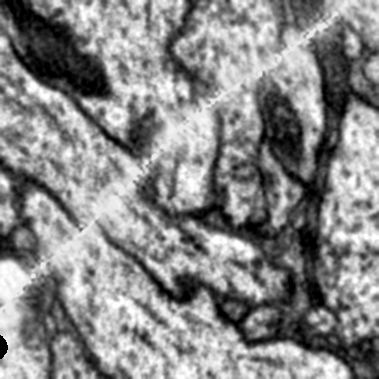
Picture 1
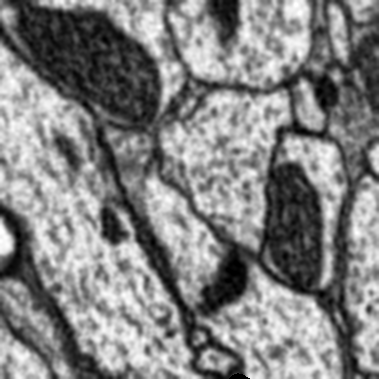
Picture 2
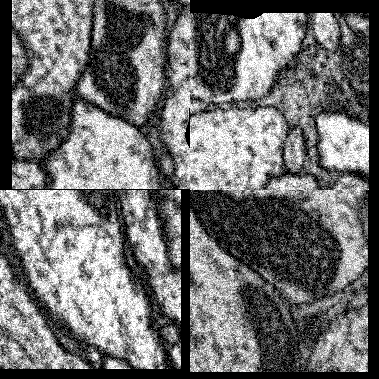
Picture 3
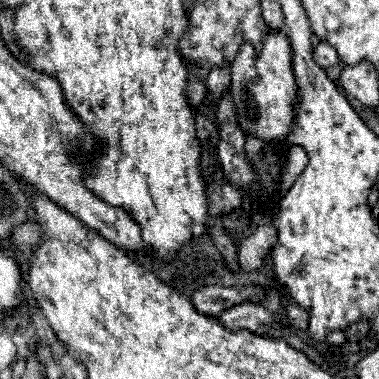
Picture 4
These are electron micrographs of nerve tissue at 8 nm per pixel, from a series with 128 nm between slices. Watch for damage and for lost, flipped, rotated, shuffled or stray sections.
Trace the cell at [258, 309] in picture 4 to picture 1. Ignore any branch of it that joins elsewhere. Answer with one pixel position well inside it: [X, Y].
[262, 324]

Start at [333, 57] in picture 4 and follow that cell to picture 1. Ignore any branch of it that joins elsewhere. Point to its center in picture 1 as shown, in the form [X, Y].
[353, 44]

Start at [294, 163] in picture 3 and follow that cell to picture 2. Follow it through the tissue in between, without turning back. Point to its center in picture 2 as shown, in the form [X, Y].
[311, 117]

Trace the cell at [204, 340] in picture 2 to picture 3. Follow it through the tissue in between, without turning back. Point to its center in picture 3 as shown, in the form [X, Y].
[170, 334]

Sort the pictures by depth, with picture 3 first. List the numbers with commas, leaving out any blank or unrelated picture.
3, 2, 1, 4

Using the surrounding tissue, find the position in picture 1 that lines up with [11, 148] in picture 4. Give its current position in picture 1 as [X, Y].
[26, 161]

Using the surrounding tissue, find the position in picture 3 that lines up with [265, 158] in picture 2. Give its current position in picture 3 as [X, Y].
[253, 178]

